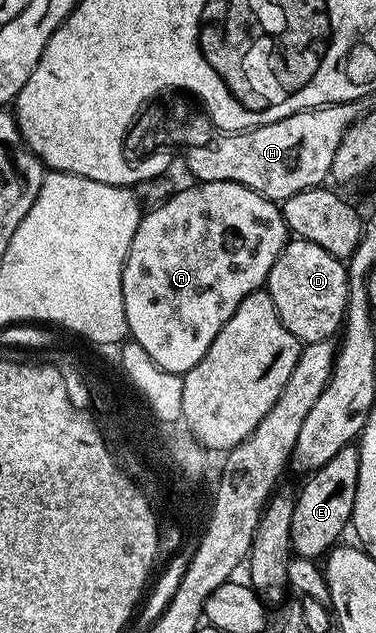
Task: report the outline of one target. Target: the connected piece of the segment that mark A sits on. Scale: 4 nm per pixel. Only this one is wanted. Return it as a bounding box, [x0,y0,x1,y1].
[123,181,289,375]

